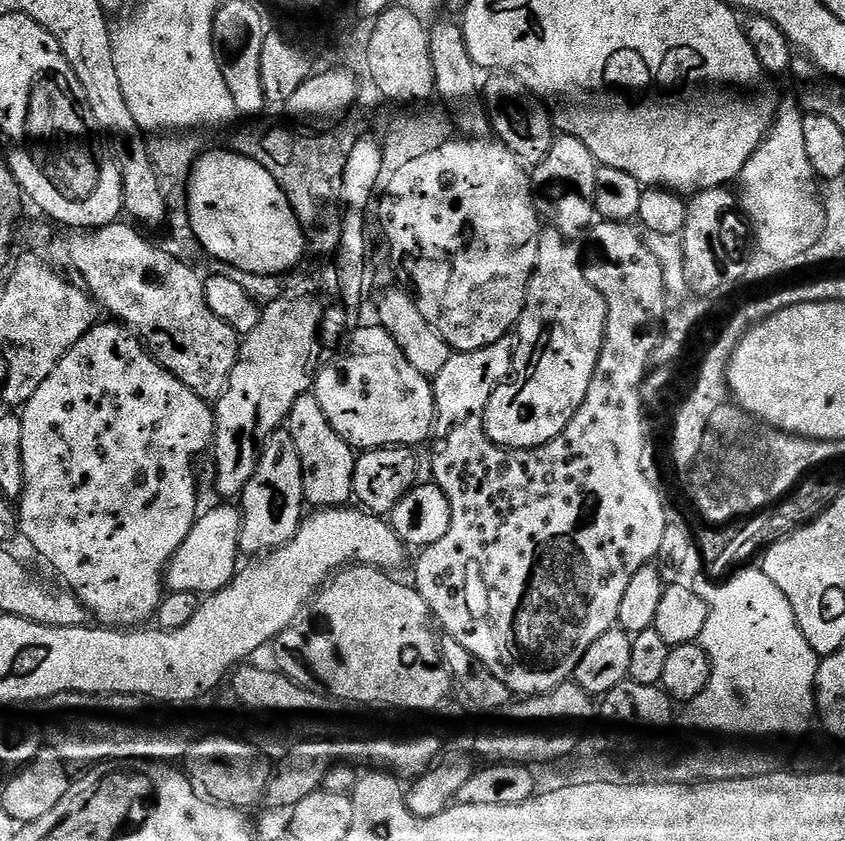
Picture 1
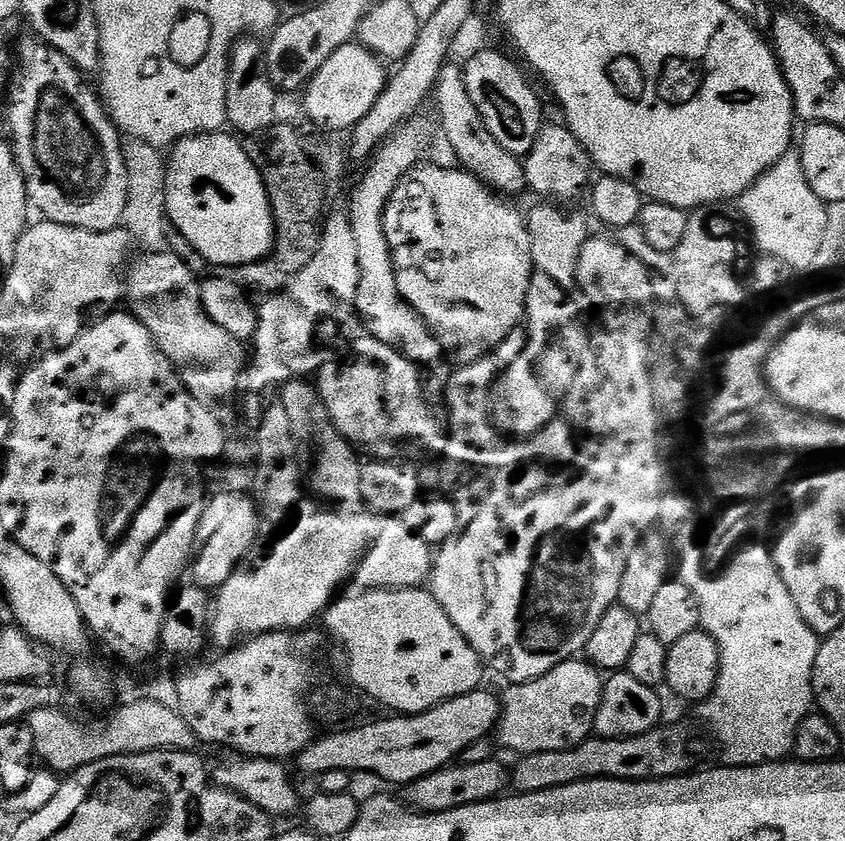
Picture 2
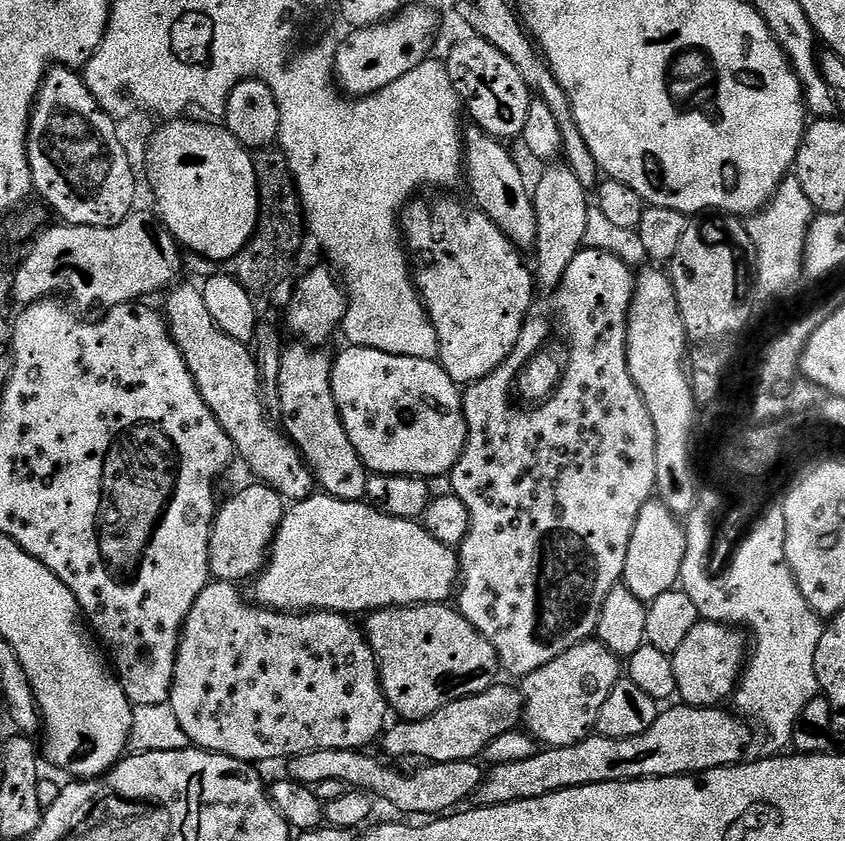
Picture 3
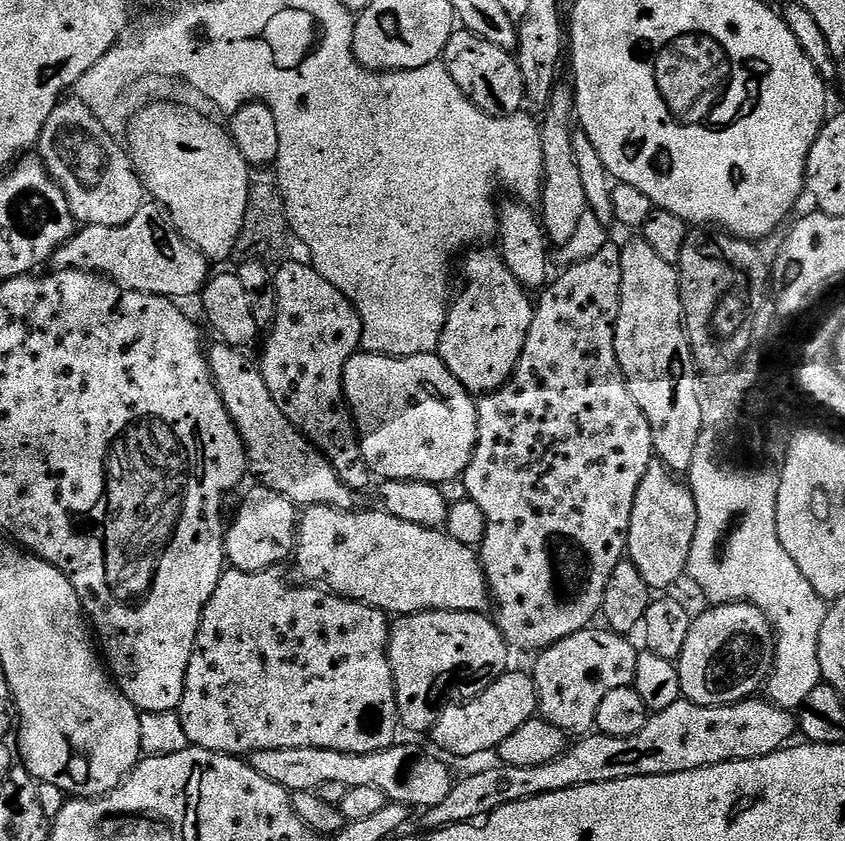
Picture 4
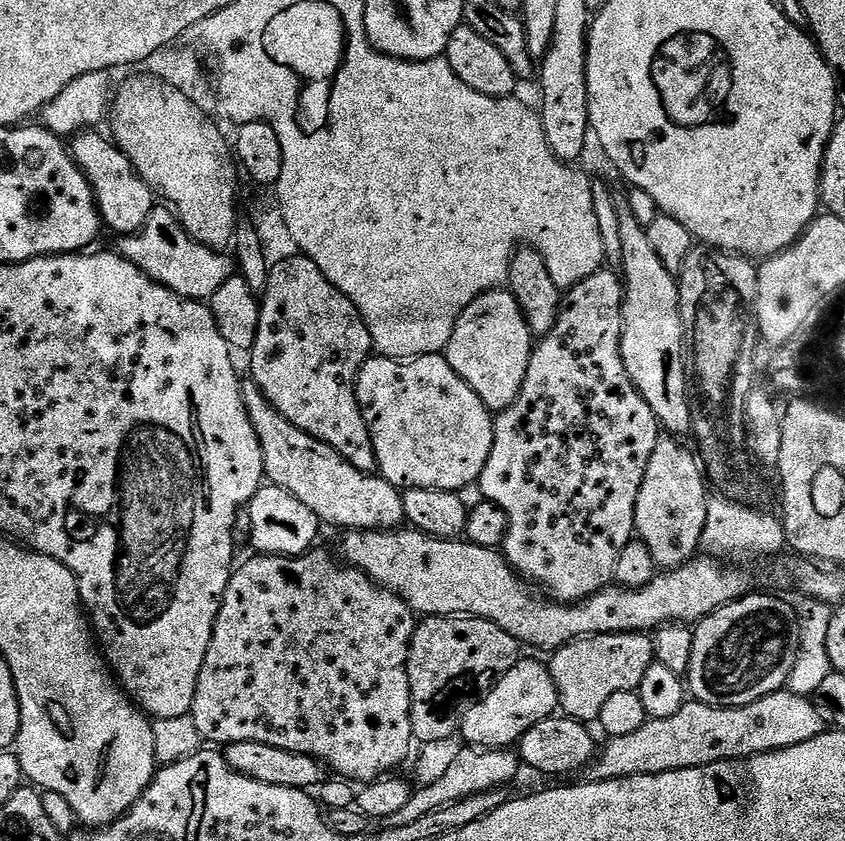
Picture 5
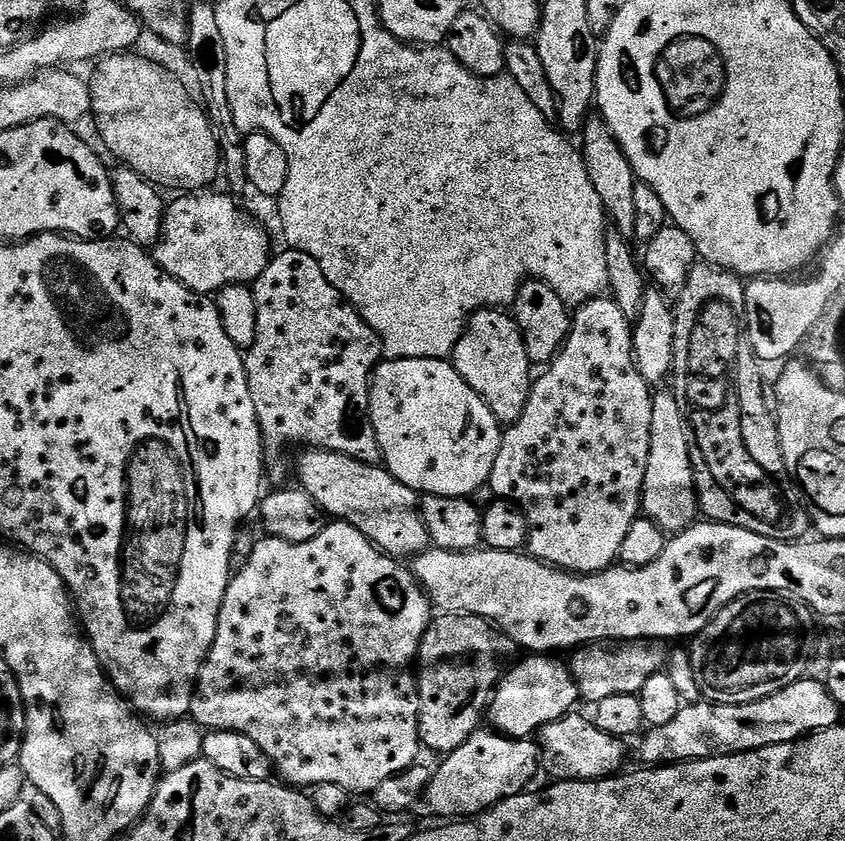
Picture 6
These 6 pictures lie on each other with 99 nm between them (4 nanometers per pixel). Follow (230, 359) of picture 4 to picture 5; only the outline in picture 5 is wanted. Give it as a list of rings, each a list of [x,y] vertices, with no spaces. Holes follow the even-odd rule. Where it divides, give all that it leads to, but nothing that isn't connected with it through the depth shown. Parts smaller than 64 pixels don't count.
[[[245,383],[243,389],[244,405],[248,408],[248,417],[262,446],[267,483],[276,484],[294,494],[298,502],[310,506],[324,526],[333,524],[339,530],[374,532],[396,530],[405,523],[401,489],[386,482],[379,474],[358,470],[358,466],[342,458],[342,454],[298,430],[298,426],[278,414],[276,407],[260,392],[257,384]]]

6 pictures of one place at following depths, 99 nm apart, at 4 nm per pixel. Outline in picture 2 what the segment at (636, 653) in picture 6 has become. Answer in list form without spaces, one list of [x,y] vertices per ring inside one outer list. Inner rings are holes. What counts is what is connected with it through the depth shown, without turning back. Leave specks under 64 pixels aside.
[[[573,658],[554,666],[542,678],[512,684],[502,692],[500,744],[520,756],[554,750],[570,750],[593,735],[598,705],[604,693],[601,669],[584,658]]]

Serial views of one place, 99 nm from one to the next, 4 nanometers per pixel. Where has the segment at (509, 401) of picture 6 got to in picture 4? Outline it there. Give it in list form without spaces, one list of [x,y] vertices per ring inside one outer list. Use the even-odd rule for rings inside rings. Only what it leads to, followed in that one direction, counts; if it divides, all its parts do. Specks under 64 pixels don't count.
[[[484,246],[469,251],[463,260],[468,285],[457,300],[455,297],[451,301],[438,355],[466,391],[473,394],[497,392],[512,377],[522,358],[532,325],[534,300],[528,297],[531,296],[529,289],[522,287],[518,278],[510,274],[499,251],[492,249],[491,252]]]

